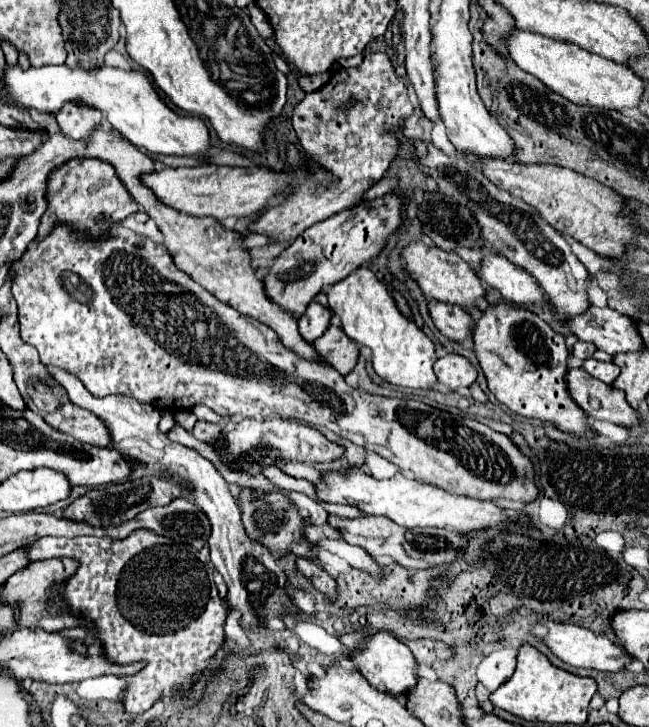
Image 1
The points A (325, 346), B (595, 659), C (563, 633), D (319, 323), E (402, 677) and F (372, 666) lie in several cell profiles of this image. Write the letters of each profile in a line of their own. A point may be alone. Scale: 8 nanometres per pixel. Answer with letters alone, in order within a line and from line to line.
A
B C
D
E F

